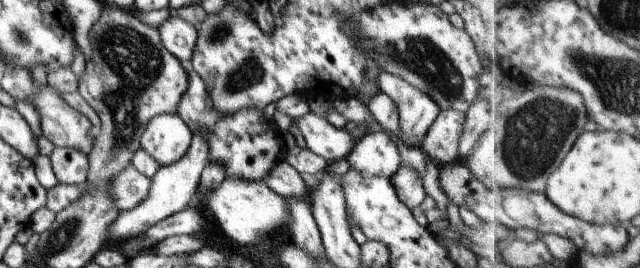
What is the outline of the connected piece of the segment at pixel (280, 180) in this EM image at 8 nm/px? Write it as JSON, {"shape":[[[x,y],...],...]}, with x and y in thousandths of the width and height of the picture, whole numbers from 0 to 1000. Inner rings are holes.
{"shape":[[[447,597],[428,619],[411,675],[422,709],[444,739],[475,739],[484,716],[469,646],[459,634]]]}

